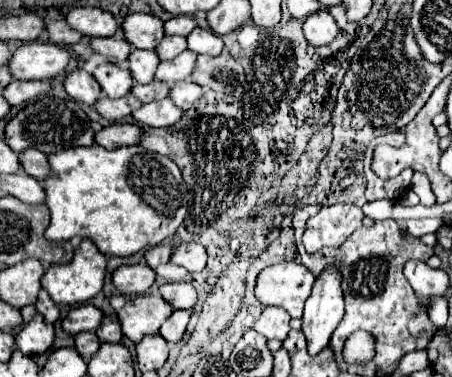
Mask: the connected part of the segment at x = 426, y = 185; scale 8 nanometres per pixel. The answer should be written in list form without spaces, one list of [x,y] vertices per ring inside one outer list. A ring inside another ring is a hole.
[[[414,172],[411,180],[411,190],[419,196],[420,203],[424,206],[432,206],[436,203],[430,181],[425,174]]]

